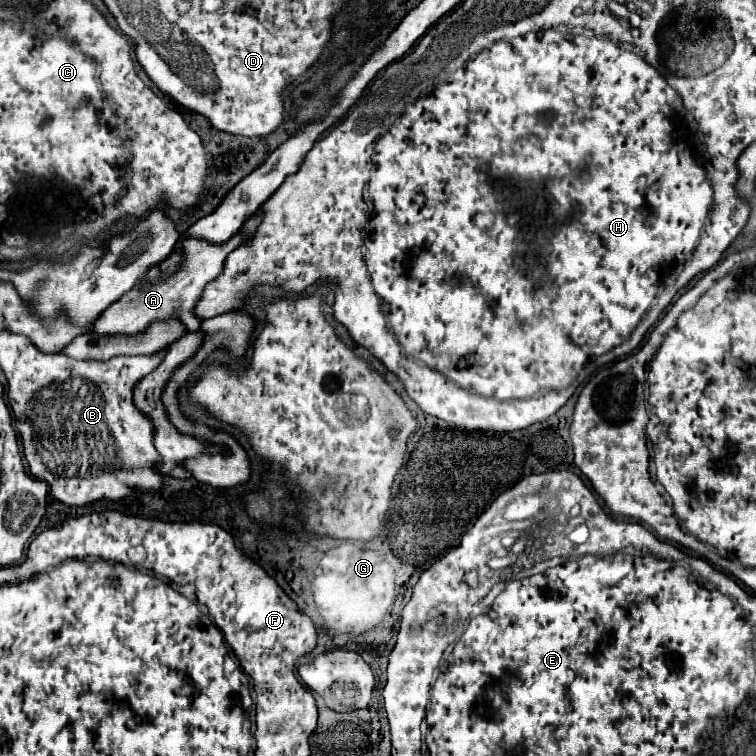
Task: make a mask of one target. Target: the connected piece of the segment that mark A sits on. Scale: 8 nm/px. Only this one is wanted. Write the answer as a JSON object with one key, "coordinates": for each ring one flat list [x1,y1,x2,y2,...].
{"coordinates":[[241,233,223,245,211,245,211,243,199,241,199,239,183,241,185,261,183,261,183,267,175,275,163,277,161,273,157,273,159,269,153,267,149,271,149,275,145,275,145,279,141,279,137,283,137,287,133,287,117,303,107,307,107,311,103,311,101,319,97,319,87,333,93,335,93,339,107,337,107,335,137,335,137,333,145,333,151,323,167,321,173,317,179,323,183,323,187,333,199,331,201,321,197,321,197,317,193,315,193,307,195,307,197,299,201,297,205,283,213,281,221,273,225,257,229,255,229,251,233,251,237,245,241,245,241,241,243,241]]}

